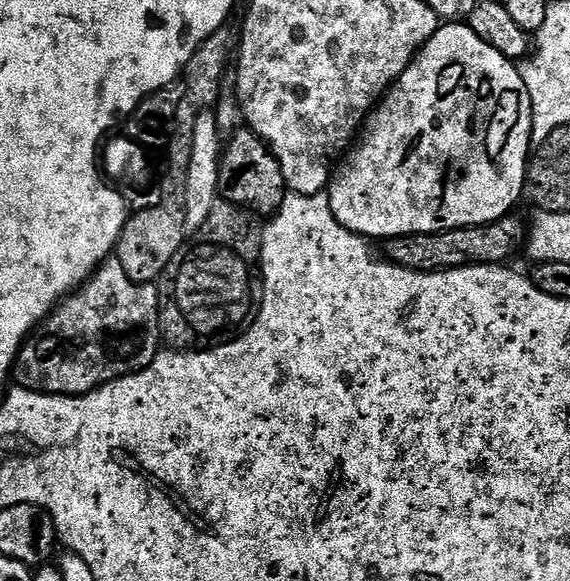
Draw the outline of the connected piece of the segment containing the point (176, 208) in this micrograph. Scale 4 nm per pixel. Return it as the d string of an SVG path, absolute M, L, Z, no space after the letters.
M224 26L212 34L193 54L193 58L186 66L185 81L187 93L179 104L179 109L173 112L173 135L169 149L169 164L171 169L164 171L157 193L157 199L150 208L136 212L128 219L131 227L131 244L139 244L139 248L117 248L117 258L121 266L125 266L125 274L138 284L149 284L158 281L166 272L169 262L179 253L175 248L155 248L155 244L167 244L167 240L185 240L187 219L185 218L185 178L187 171L183 164L189 164L191 157L191 143L195 120L208 110L214 109L219 103L221 89L219 83L227 72L227 55L232 55L237 44L237 36L230 32L230 27Z

